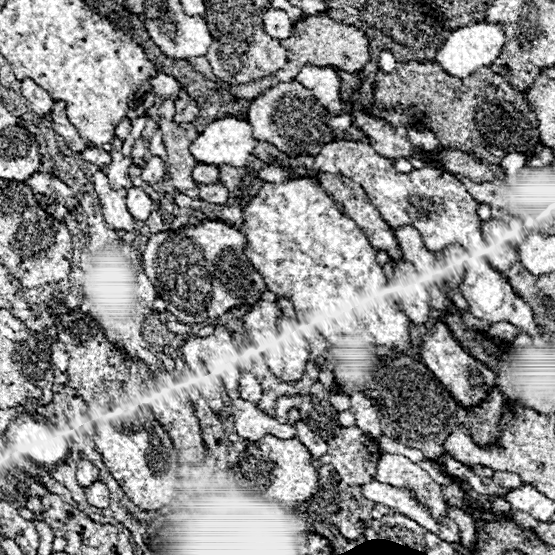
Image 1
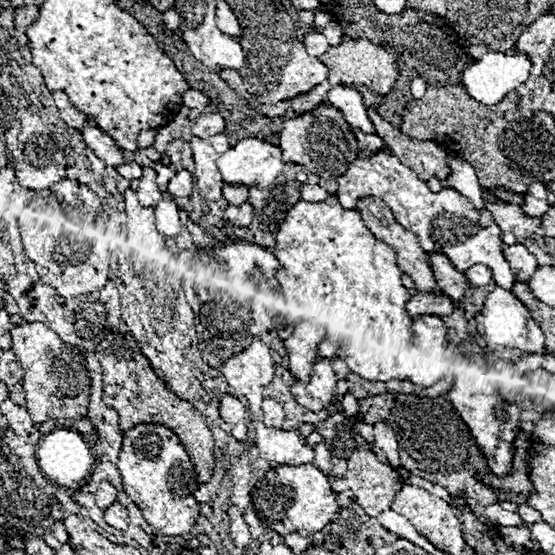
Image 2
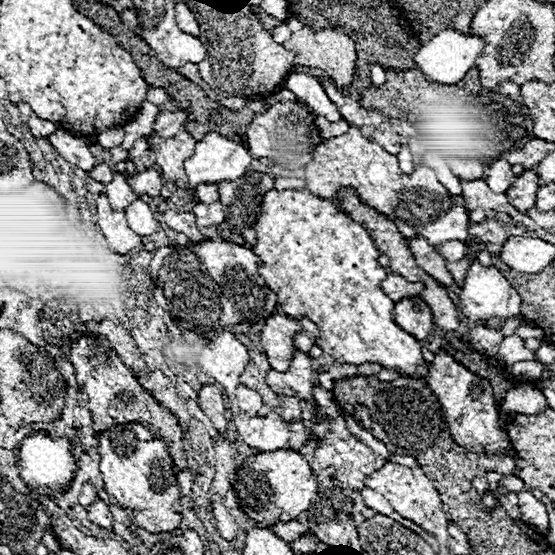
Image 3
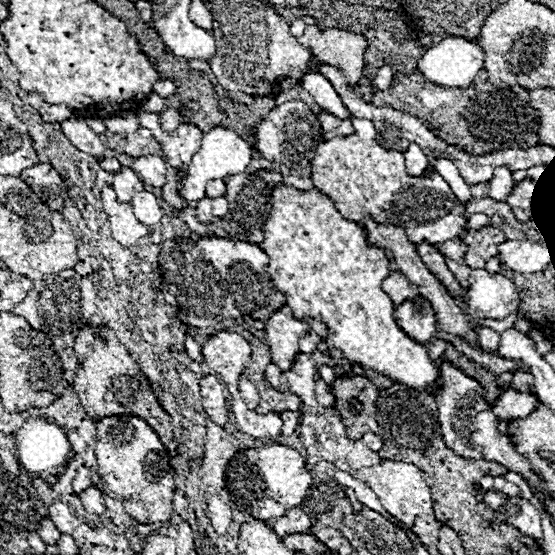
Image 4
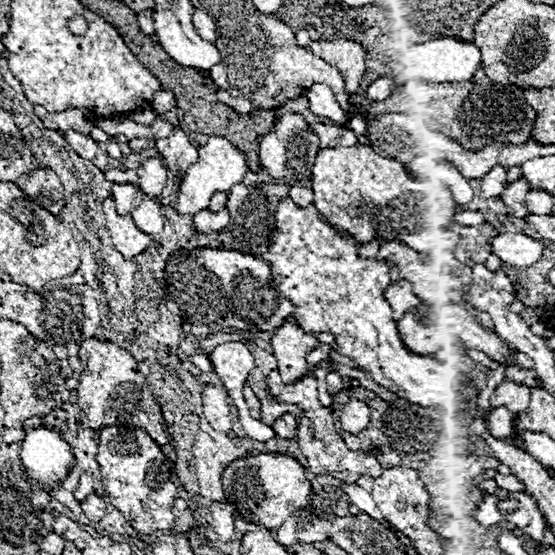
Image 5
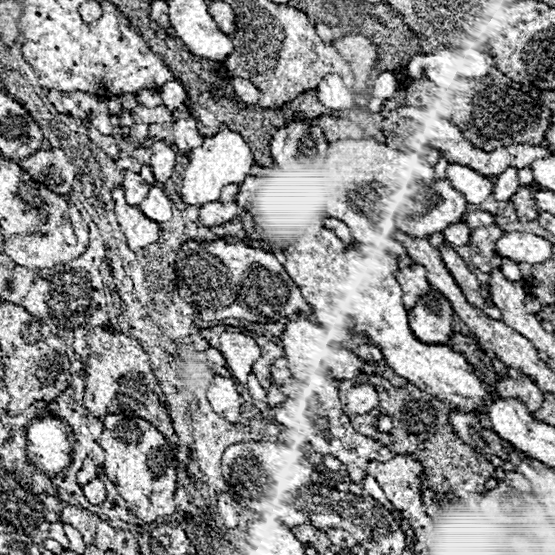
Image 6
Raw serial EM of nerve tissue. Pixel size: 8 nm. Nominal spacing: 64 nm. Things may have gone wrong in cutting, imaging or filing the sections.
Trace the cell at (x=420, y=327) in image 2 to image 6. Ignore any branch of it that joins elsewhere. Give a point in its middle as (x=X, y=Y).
(x=431, y=322)

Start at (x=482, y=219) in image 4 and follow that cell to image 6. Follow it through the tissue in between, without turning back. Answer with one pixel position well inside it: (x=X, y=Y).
(x=479, y=219)

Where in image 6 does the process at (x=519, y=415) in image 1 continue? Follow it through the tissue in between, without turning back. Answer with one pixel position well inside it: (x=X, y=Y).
(x=554, y=412)

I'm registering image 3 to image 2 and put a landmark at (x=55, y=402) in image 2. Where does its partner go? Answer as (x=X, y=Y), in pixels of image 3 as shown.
(x=29, y=404)

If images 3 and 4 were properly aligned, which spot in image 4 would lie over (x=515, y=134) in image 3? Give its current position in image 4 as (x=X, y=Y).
(x=523, y=137)

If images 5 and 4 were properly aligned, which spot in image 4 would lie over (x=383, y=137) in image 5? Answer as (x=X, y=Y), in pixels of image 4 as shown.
(x=381, y=130)

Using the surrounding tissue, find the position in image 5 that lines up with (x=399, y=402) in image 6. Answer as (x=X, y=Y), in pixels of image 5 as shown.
(x=391, y=420)

